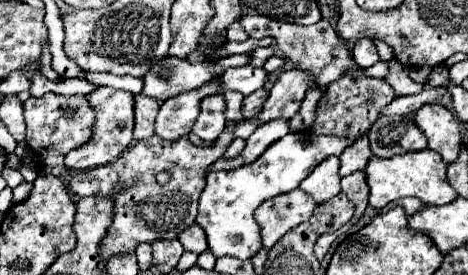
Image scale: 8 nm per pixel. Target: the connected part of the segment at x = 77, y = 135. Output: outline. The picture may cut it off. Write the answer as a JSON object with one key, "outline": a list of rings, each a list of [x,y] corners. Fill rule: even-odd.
{"outline":[[[46,93],[44,97],[30,97],[24,101],[24,119],[26,119],[26,143],[32,151],[40,153],[48,165],[52,165],[52,175],[62,175],[66,171],[64,155],[70,149],[84,145],[92,135],[94,111],[90,109],[84,95],[62,97],[56,93]]]}

